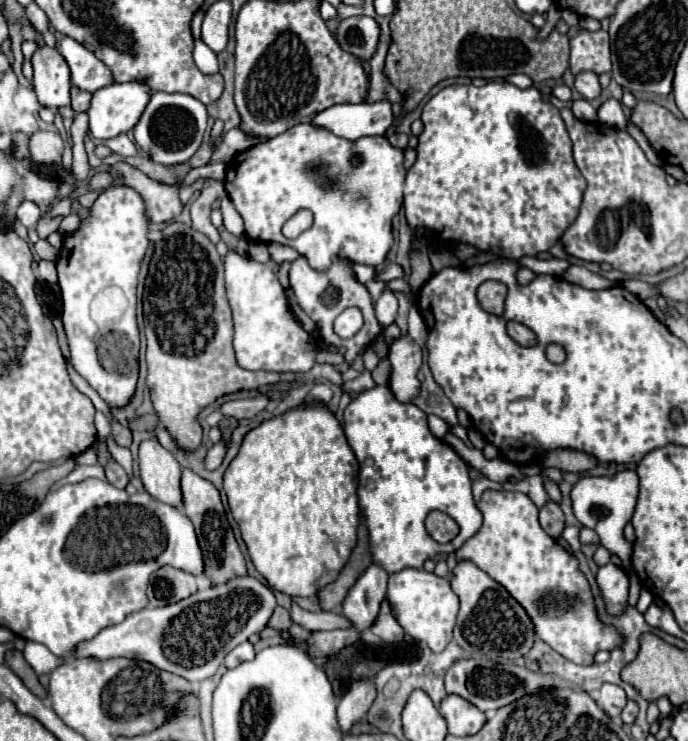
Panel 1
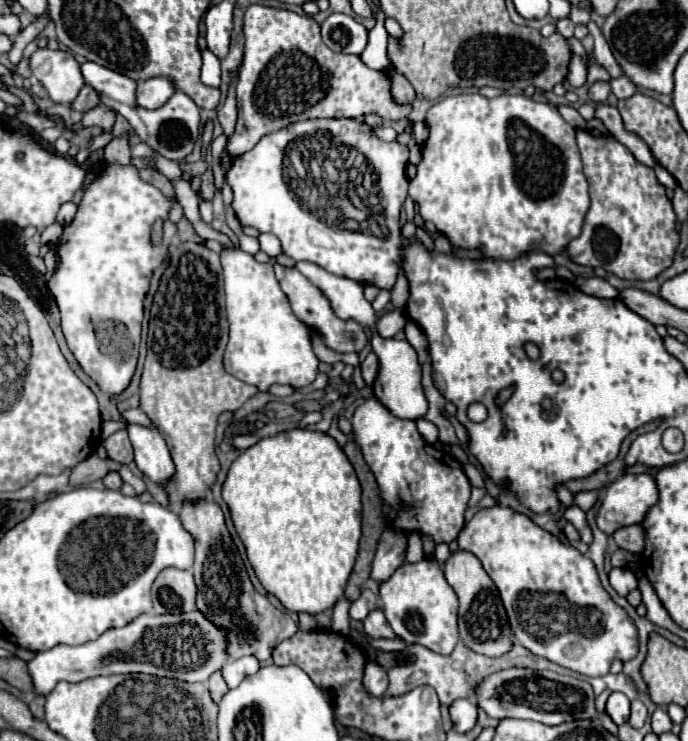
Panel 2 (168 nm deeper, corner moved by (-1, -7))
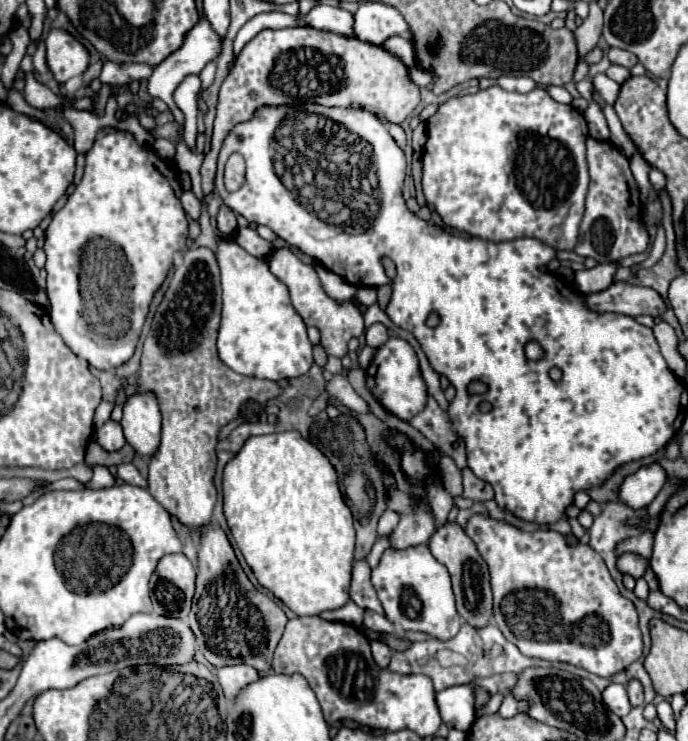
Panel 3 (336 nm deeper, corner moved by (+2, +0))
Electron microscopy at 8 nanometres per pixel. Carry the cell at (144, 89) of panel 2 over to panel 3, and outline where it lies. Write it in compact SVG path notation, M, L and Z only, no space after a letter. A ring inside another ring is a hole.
M202 17L202 19L188 31L188 35L186 35L186 39L184 39L184 45L182 45L178 51L174 51L172 55L168 55L168 57L154 69L154 73L152 73L150 79L148 79L148 91L150 91L150 95L152 95L152 97L160 97L162 101L167 103L170 111L174 115L180 132L184 131L185 120L184 114L174 102L174 89L180 85L180 81L182 81L186 75L198 75L198 73L204 69L206 63L216 61L218 55L220 55L220 51L222 51L222 37L210 27L210 23L206 21L206 17Z

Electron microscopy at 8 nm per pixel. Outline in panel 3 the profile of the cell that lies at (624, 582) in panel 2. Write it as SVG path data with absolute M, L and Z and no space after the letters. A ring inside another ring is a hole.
M624 553L618 559L618 569L622 573L630 573L634 579L640 579L648 569L648 559L638 553Z

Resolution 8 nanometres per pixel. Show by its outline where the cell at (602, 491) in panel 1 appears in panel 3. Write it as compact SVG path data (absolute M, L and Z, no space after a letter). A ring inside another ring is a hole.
M658 463L646 465L640 471L636 471L634 475L624 479L620 487L620 499L634 509L648 507L654 501L654 497L660 493L660 489L664 487L666 479L668 475L662 469L662 465Z

